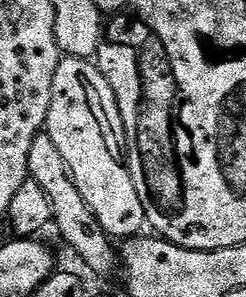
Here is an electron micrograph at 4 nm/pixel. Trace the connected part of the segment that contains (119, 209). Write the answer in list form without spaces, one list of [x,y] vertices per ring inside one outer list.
[[[70,56],[58,64],[44,131],[49,133],[51,142],[55,142],[59,154],[63,154],[63,162],[67,162],[75,186],[79,186],[83,202],[91,206],[91,214],[95,214],[105,233],[117,242],[136,237],[147,224],[143,202],[126,161],[113,153],[105,137],[124,137],[125,123],[115,94],[96,63]]]

